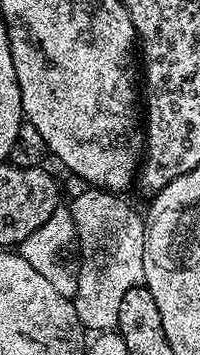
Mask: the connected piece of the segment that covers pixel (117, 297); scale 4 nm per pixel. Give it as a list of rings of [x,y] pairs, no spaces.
[[[87,186],[69,201],[71,215],[75,218],[75,231],[78,243],[83,243],[87,248],[95,248],[96,264],[86,270],[79,270],[75,281],[75,295],[73,303],[77,310],[77,316],[81,318],[84,329],[88,333],[98,334],[118,329],[119,315],[121,314],[121,302],[129,290],[140,287],[143,284],[143,271],[145,270],[145,227],[144,217],[141,212],[133,208],[129,201],[118,192],[109,192],[105,188]]]

